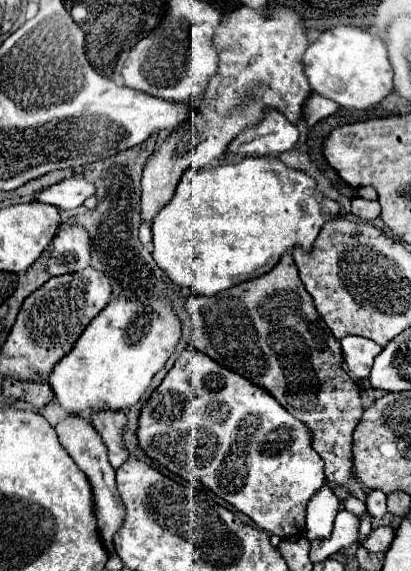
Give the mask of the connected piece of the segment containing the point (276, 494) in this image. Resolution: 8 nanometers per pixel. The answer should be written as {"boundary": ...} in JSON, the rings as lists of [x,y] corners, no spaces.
{"boundary":[[[187,347],[181,357],[175,361],[173,369],[165,375],[163,383],[153,391],[153,395],[149,397],[147,405],[141,409],[141,417],[139,417],[139,431],[137,431],[137,437],[139,437],[139,445],[145,449],[145,453],[159,461],[165,469],[185,477],[185,479],[199,479],[203,485],[207,485],[215,495],[219,495],[221,499],[225,499],[227,503],[231,503],[235,509],[239,509],[241,513],[245,513],[247,517],[251,517],[255,521],[255,525],[267,533],[273,533],[281,539],[285,537],[295,537],[295,535],[301,535],[305,531],[305,507],[307,507],[307,501],[323,487],[325,483],[325,473],[323,473],[323,459],[315,453],[315,449],[311,449],[311,429],[307,429],[307,425],[303,425],[303,421],[295,419],[291,413],[287,413],[279,401],[275,401],[271,397],[271,393],[263,391],[261,387],[253,385],[251,381],[247,381],[245,377],[225,369],[223,365],[215,363],[211,357],[207,357],[205,353],[193,349],[193,347]]]}

